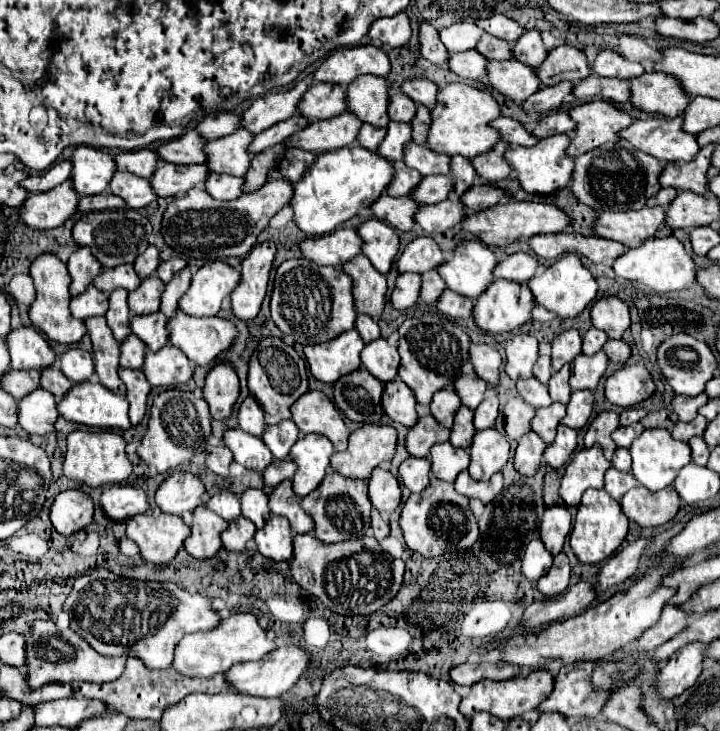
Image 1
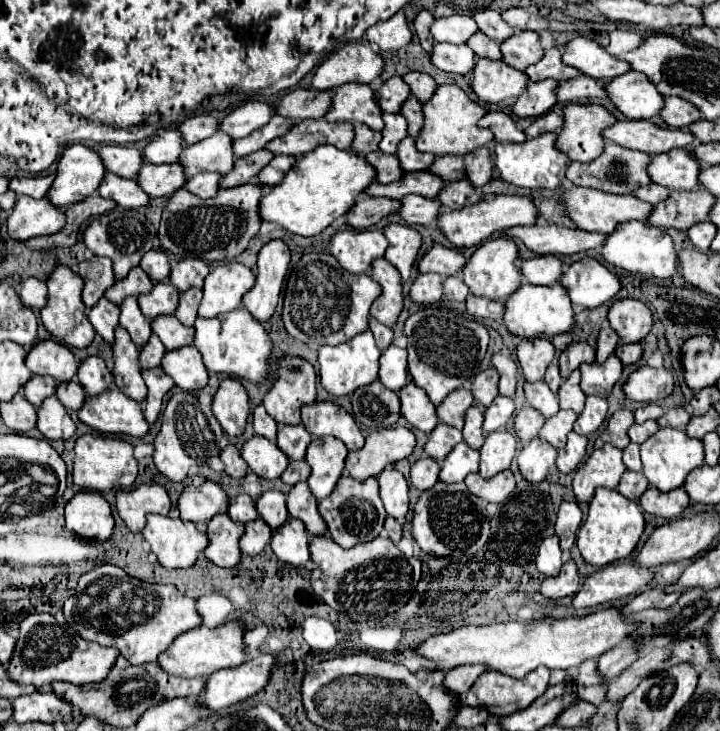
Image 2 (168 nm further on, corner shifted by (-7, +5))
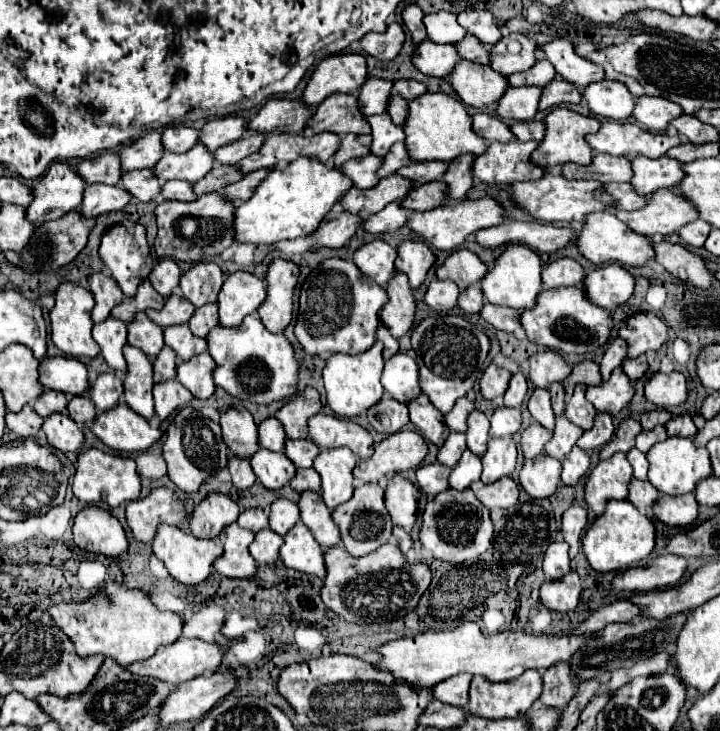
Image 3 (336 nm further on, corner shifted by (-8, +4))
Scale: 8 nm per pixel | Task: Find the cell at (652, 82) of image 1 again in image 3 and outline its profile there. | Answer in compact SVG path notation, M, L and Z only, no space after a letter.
M594 82L582 90L582 98L588 102L592 114L612 120L626 120L632 116L634 96L620 82Z

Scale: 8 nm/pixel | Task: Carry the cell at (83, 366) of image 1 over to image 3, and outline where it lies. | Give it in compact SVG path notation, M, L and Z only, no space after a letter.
M100 374L90 388L90 400L96 404L98 412L112 410L122 398L122 380L116 374Z

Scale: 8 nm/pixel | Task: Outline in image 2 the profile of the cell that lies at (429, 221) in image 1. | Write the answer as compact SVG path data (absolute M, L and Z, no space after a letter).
M409 195L401 199L399 215L407 225L431 225L441 213L441 203L421 195Z

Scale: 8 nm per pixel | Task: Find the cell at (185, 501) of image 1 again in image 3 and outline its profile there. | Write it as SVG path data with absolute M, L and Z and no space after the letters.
M212 492L194 508L188 528L196 538L214 540L228 524L238 520L238 514L238 504L232 498Z

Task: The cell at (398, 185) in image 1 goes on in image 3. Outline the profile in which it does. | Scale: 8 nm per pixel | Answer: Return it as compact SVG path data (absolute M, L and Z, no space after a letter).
M368 154L364 158L354 158L350 162L344 162L340 166L340 172L344 176L348 176L356 188L364 190L364 188L378 184L376 170L378 170L380 164L382 164L382 158L374 158L372 154Z

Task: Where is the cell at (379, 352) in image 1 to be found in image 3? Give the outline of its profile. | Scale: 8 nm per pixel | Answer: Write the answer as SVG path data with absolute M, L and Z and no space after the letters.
M396 354L390 358L382 372L382 386L388 396L398 402L414 400L422 390L418 384L418 364L408 354Z

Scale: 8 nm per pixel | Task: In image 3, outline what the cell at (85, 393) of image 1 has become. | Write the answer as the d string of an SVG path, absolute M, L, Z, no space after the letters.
M118 404L110 414L98 414L92 424L92 432L112 450L122 454L144 452L156 444L162 436L142 416L130 410L126 404Z

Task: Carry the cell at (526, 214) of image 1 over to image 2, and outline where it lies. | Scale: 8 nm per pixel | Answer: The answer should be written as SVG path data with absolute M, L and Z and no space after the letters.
M497 195L491 199L483 199L477 205L457 209L457 211L443 211L439 217L439 227L443 229L443 233L455 247L475 247L483 239L491 237L495 231L505 231L517 225L535 225L537 219L539 219L539 209L529 197Z

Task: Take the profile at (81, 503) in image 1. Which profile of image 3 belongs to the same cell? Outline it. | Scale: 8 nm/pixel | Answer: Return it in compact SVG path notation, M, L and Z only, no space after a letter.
M84 508L76 516L72 532L76 546L86 552L114 560L128 552L128 540L122 524L106 510Z

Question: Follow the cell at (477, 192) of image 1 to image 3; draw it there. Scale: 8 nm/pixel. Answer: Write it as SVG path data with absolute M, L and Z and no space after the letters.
M438 180L412 188L400 200L400 206L402 208L416 210L416 212L432 210L434 206L442 206L442 204L446 204L446 194L442 194L442 182L438 182Z

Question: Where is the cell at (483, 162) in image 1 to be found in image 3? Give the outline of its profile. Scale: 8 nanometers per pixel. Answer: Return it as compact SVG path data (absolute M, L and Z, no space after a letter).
M462 154L454 158L454 162L448 164L448 170L442 176L442 182L446 184L446 196L454 200L462 200L464 194L472 188L472 178L470 178L470 162L474 156Z

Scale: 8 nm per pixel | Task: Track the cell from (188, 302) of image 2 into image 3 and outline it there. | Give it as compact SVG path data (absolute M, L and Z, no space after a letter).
M216 304L196 308L194 318L190 318L190 322L188 322L190 330L192 330L196 336L200 336L200 338L206 338L208 332L210 332L212 328L216 328L218 324L220 324L220 320L218 320L218 306L216 306Z

